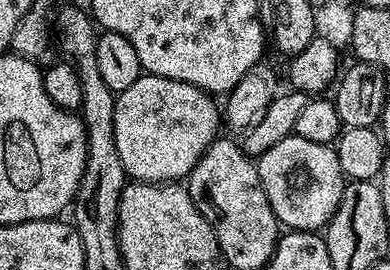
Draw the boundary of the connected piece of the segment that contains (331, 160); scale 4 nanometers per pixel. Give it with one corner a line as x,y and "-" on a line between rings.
290,136
279,140
275,148
267,148
257,159
259,180
263,184
263,192
267,192
267,200
275,212
278,223
289,230
320,231
328,226
335,208
339,208
339,200
343,196
347,179
339,168
339,156
332,145
315,144
315,140
303,140

